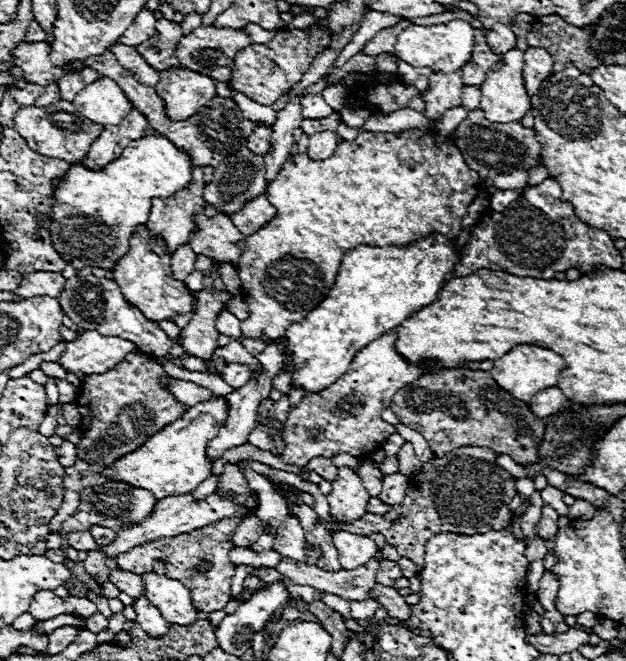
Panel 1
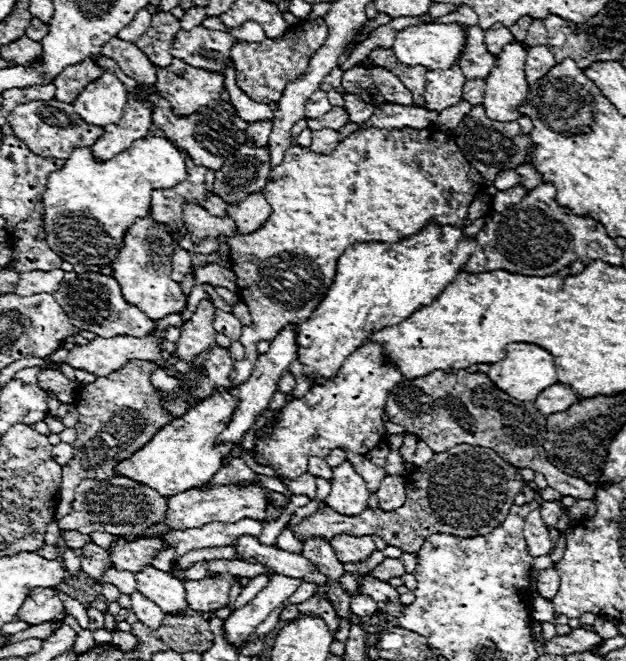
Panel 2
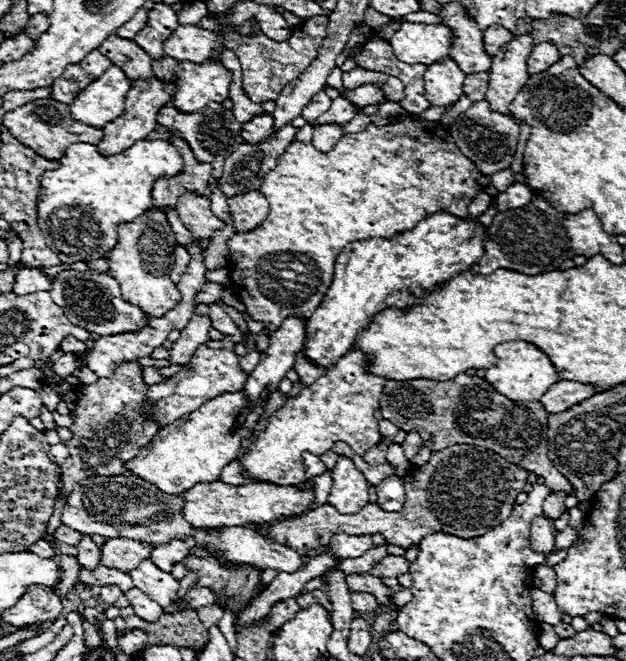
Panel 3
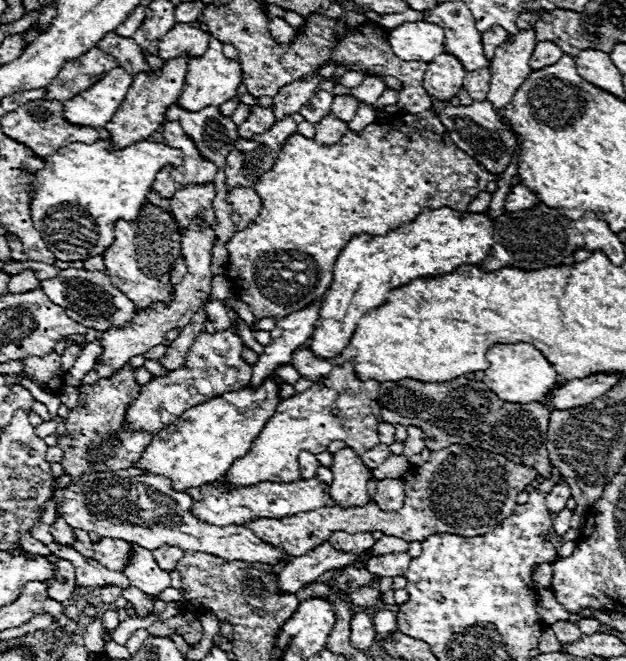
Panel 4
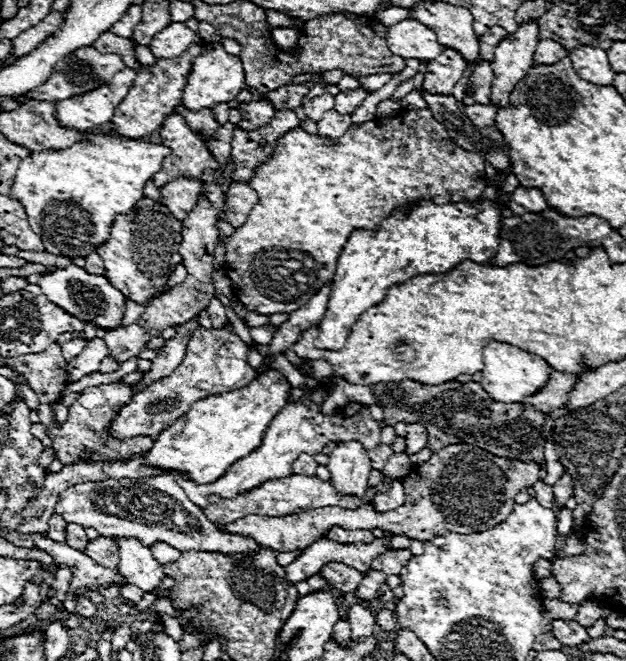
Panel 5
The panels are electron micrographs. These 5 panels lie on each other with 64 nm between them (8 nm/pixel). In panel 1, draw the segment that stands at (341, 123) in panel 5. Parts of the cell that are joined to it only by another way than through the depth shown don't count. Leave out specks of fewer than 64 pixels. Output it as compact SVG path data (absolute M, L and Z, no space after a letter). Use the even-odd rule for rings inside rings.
M316 132L310 136L308 156L314 160L324 160L332 156L332 152L338 146L338 134L336 132Z

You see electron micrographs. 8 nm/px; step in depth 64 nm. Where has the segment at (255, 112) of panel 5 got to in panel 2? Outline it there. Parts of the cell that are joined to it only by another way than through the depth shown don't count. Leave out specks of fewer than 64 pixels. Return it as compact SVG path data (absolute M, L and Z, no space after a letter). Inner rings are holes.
M258 120L258 122L250 122L248 124L248 132L246 132L246 144L260 148L268 144L268 136L272 132L272 120Z

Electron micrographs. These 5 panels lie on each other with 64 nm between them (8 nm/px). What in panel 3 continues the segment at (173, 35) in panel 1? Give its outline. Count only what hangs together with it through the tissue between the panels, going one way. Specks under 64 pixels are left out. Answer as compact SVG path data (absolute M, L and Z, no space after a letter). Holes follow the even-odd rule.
M158 2L152 10L148 10L148 24L136 34L134 42L140 44L140 48L148 52L150 58L162 58L162 42L176 30L176 26L180 24L172 6Z

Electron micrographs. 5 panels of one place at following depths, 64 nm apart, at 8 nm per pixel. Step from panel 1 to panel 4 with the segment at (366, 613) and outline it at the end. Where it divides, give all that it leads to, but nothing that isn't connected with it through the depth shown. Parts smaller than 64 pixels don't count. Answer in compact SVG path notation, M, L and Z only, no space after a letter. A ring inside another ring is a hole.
M374 576L374 580L372 580L372 584L370 586L364 586L364 588L360 588L360 590L356 590L356 592L352 592L350 594L350 598L352 598L352 602L356 604L356 606L360 606L360 608L370 608L370 606L374 606L376 602L378 602L378 598L380 598L380 576Z

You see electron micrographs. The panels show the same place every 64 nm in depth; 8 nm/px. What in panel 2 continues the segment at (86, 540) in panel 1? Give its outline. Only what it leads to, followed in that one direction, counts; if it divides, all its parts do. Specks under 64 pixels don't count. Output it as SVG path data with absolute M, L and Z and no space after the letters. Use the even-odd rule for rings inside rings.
M62 530L60 536L68 548L82 548L86 542L90 542L90 536L84 536L84 534L72 532L72 530Z

